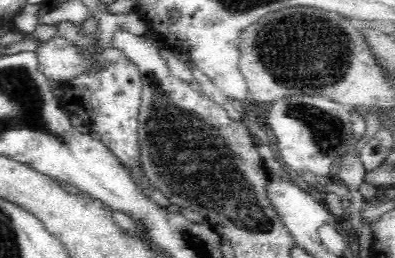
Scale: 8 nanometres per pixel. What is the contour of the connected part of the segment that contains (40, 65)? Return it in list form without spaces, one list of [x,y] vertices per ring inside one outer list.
[[[58,36],[41,42],[34,51],[34,56],[36,56],[37,71],[52,82],[72,79],[85,69],[76,48],[70,48]]]

